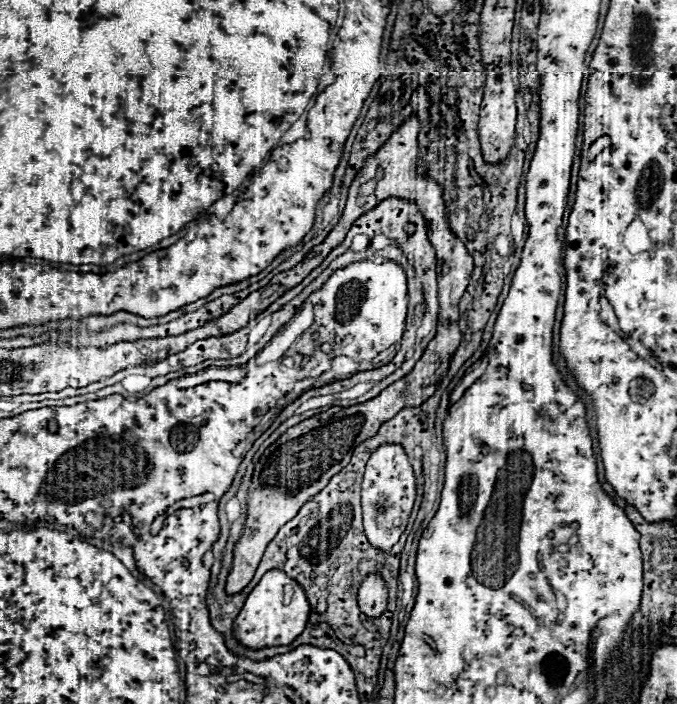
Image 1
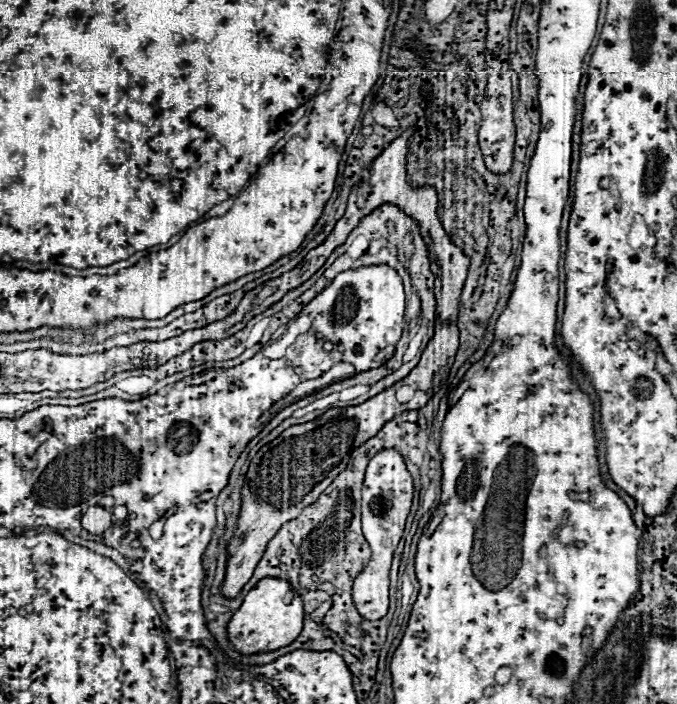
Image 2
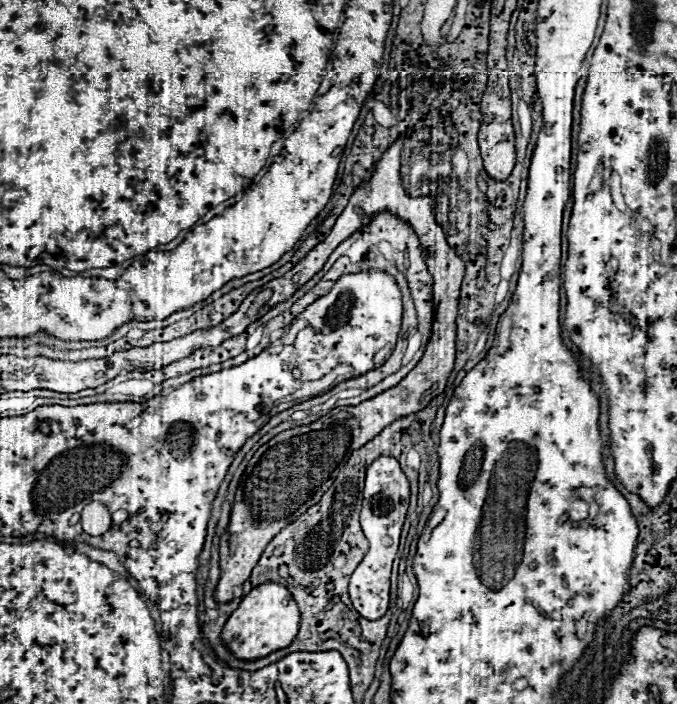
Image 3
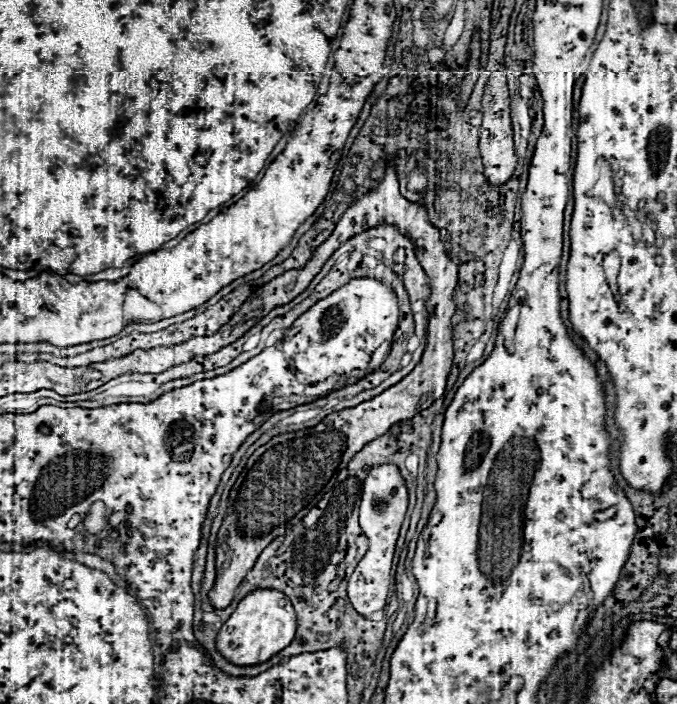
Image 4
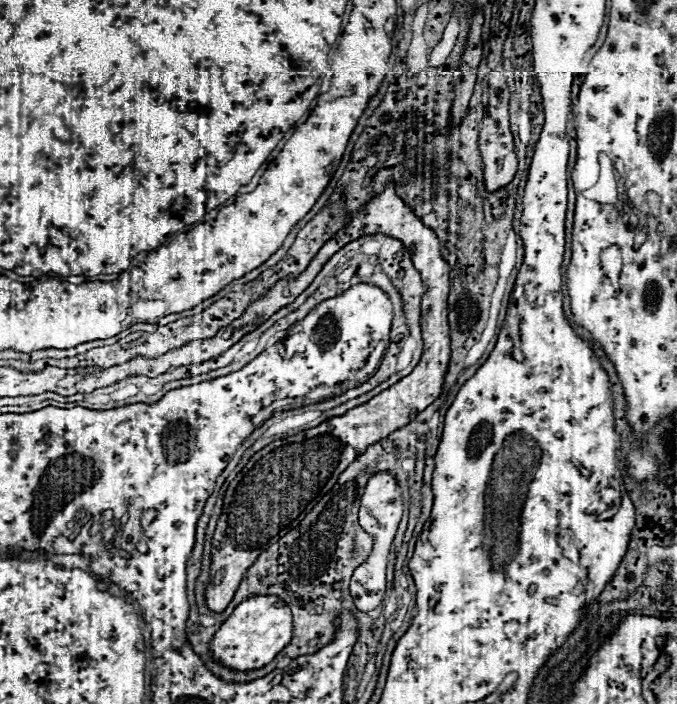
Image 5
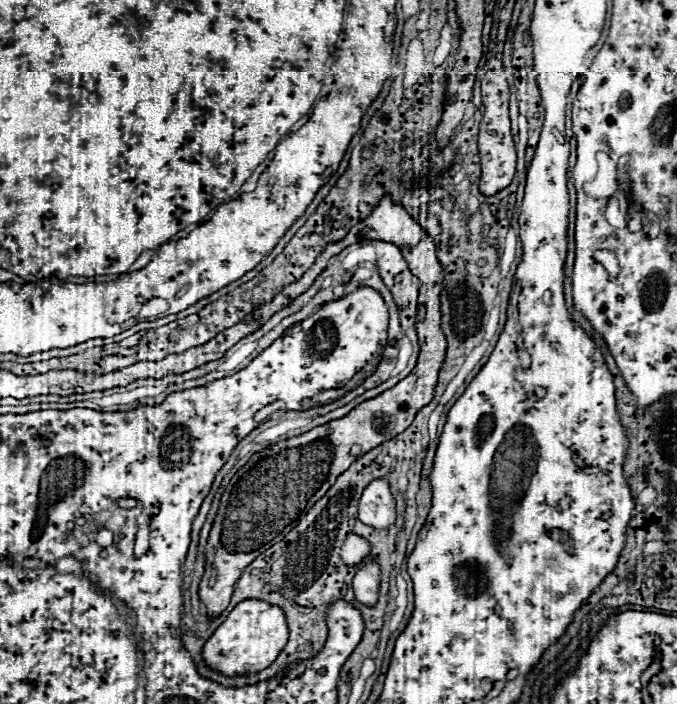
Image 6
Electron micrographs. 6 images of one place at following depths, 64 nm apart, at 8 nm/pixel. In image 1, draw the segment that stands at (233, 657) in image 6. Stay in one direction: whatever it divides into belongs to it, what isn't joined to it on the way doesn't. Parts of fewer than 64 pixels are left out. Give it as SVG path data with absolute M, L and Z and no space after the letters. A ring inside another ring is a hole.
M270 570L262 576L258 586L248 594L242 612L234 622L234 636L248 648L284 646L290 644L306 628L310 604L304 588L282 570Z

